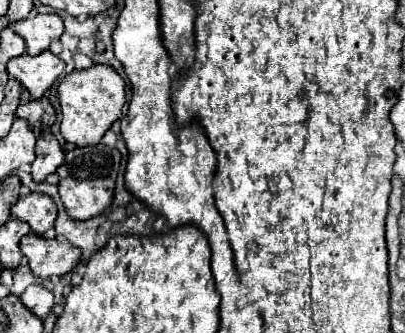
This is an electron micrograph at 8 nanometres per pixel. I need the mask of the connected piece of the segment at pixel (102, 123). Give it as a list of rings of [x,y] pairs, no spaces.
[[[93,65],[89,69],[73,71],[65,75],[59,83],[59,99],[61,99],[61,135],[65,141],[87,147],[97,145],[105,131],[111,129],[113,121],[117,121],[123,113],[125,105],[125,81],[123,77],[109,65]]]

